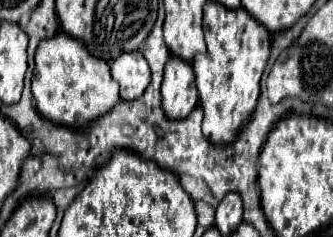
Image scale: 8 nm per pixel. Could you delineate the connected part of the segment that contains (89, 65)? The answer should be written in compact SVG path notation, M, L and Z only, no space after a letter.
M65 33L39 43L35 53L31 89L37 111L49 121L57 125L67 125L71 129L83 129L91 121L109 113L115 103L119 103L119 85L113 81L107 61L95 59L87 53L83 43L71 39Z

